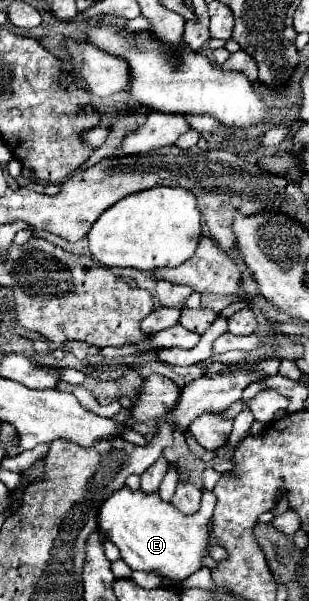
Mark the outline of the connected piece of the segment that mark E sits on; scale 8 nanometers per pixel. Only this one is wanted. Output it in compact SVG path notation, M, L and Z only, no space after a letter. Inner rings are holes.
M123 486L101 504L97 514L99 532L107 534L119 548L121 558L131 570L157 570L161 576L181 582L201 568L201 558L207 554L209 520L217 499L212 491L204 491L202 496L199 512L185 516L163 502L159 492L143 492Z

